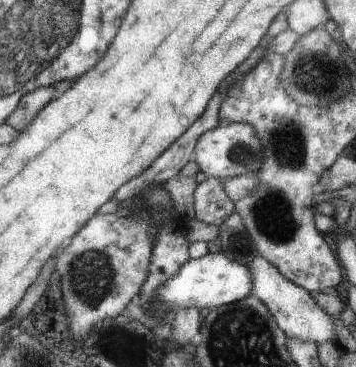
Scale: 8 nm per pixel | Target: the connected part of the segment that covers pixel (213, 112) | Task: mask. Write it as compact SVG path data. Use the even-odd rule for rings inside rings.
M222 80L220 82L220 87L216 89L216 93L213 92L212 97L207 101L204 111L196 118L196 121L193 121L184 133L181 133L168 147L150 163L150 165L139 173L137 176L134 176L132 179L129 179L120 185L114 193L111 195L111 199L114 201L124 201L124 199L132 199L135 195L139 195L142 190L145 190L150 184L162 185L167 179L170 179L172 176L175 176L181 170L181 167L192 157L193 147L195 146L196 140L201 133L204 133L207 129L214 127L220 123L217 113L219 112L220 104L226 95L226 85L227 83Z

